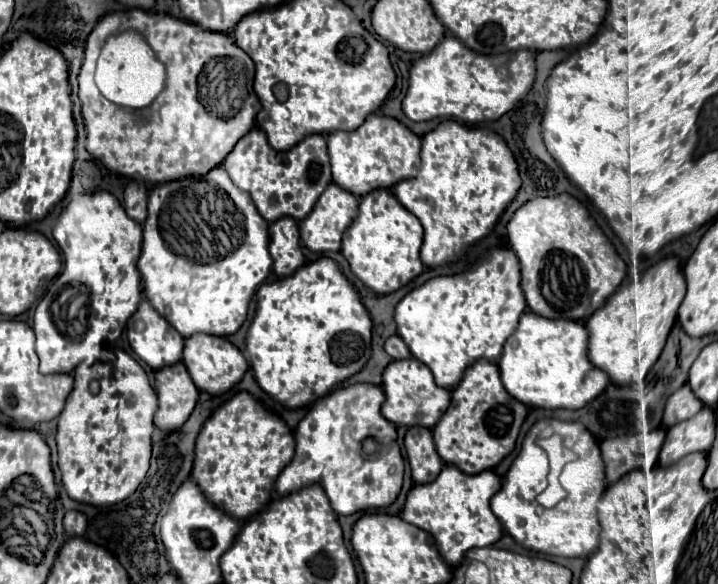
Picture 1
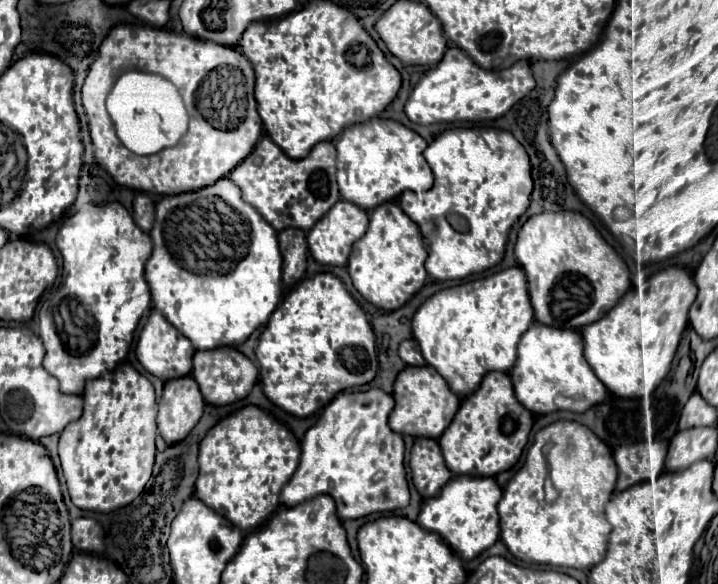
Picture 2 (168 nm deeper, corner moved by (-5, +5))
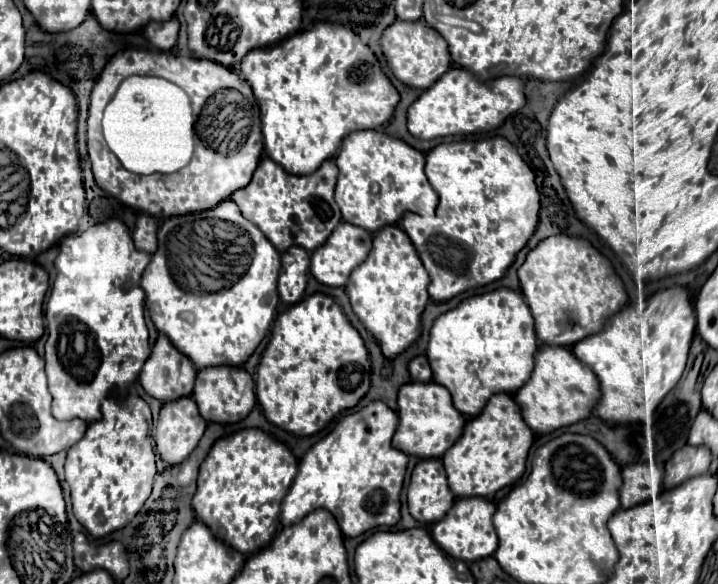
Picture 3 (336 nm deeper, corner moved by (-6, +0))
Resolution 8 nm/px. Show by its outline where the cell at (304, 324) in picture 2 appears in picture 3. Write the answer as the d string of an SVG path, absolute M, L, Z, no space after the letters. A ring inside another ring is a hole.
M312 293L300 303L290 305L284 313L276 317L272 327L272 337L262 353L256 371L256 397L258 403L274 425L294 433L294 435L314 435L322 431L340 411L354 407L370 389L370 359L368 349L360 333L352 327L342 307L334 297L324 293Z

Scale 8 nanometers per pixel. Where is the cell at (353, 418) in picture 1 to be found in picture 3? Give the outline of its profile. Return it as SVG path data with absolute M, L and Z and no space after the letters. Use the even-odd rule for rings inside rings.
M372 401L366 407L362 407L360 411L352 411L342 415L334 429L320 439L318 443L314 443L306 455L300 461L300 469L298 475L288 491L288 495L282 501L282 523L286 521L288 525L304 519L310 511L324 507L328 509L344 535L348 537L358 537L360 533L380 527L380 525L396 525L400 521L400 493L402 493L402 483L404 483L404 473L406 473L406 465L408 465L408 455L402 453L400 449L392 447L392 435L396 431L398 425L398 415L396 411L392 411L386 403L382 401Z

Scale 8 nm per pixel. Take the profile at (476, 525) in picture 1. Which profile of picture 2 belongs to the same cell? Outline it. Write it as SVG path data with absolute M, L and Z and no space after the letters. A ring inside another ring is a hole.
M457 476L447 482L439 496L425 500L417 524L425 530L437 532L463 560L477 558L483 550L499 540L499 514L497 502L501 500L501 488L493 478Z

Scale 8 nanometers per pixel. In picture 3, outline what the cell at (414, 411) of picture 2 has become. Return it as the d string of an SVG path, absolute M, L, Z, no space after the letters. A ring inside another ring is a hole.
M406 383L398 393L398 429L392 445L416 457L442 457L460 437L466 417L454 407L448 389L440 383Z

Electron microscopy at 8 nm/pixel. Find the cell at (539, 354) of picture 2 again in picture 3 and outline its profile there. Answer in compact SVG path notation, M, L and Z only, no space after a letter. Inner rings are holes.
M540 345L534 355L532 377L514 393L522 417L536 433L550 433L558 427L586 419L600 401L600 381L568 347Z

